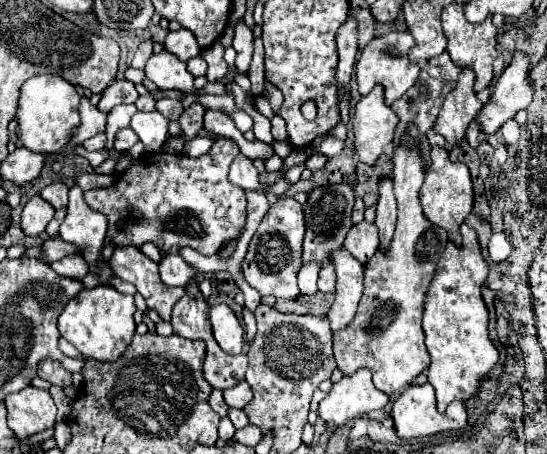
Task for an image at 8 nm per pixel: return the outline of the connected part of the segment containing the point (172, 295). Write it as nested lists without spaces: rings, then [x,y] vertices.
[[[133,245],[115,247],[109,263],[119,279],[137,287],[149,309],[155,309],[163,321],[169,321],[175,301],[185,293],[183,287],[165,285],[159,277],[159,265]]]

